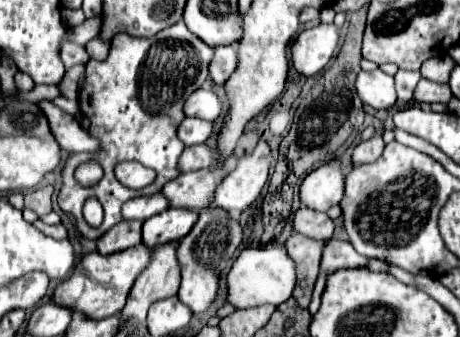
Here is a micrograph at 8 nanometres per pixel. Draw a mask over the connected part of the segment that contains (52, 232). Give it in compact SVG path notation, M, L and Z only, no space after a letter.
M36 220L36 222L34 222L34 226L36 226L36 228L38 228L42 234L46 234L46 236L52 236L52 238L58 238L58 240L66 238L66 228L64 228L62 224L48 226L48 224L44 224L42 220Z

